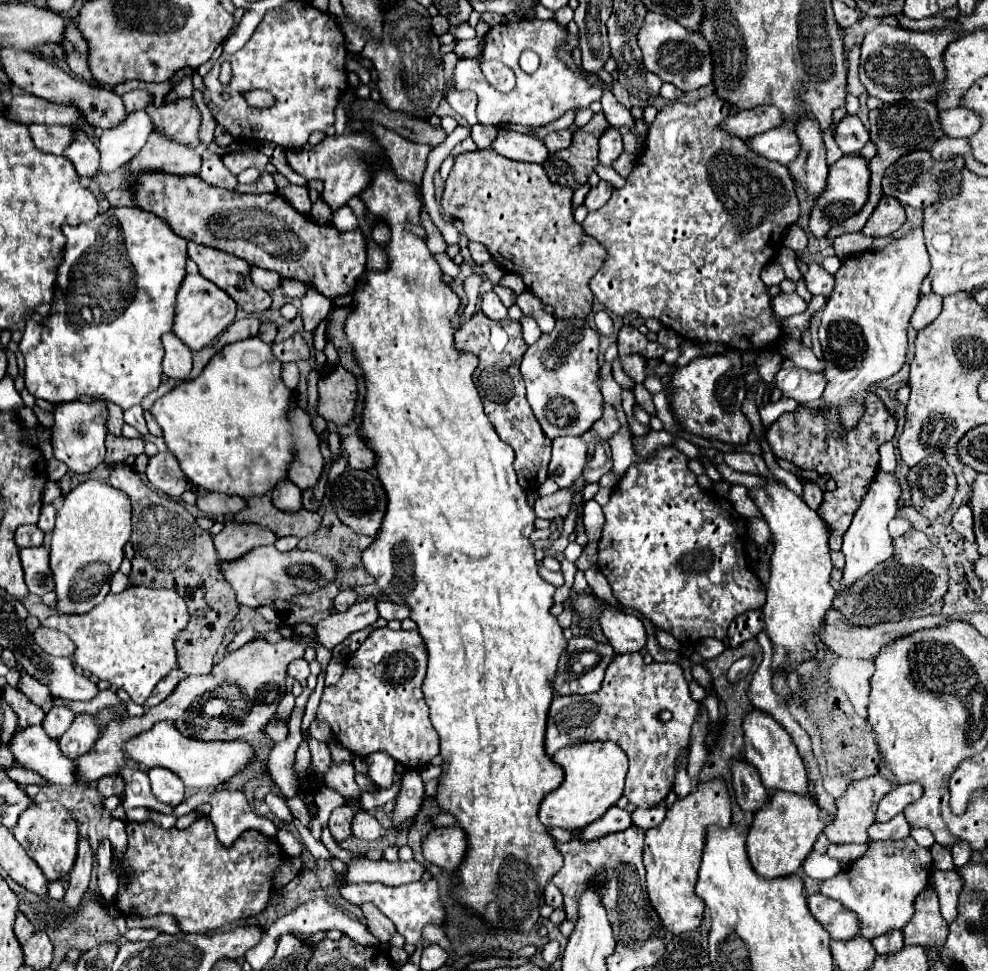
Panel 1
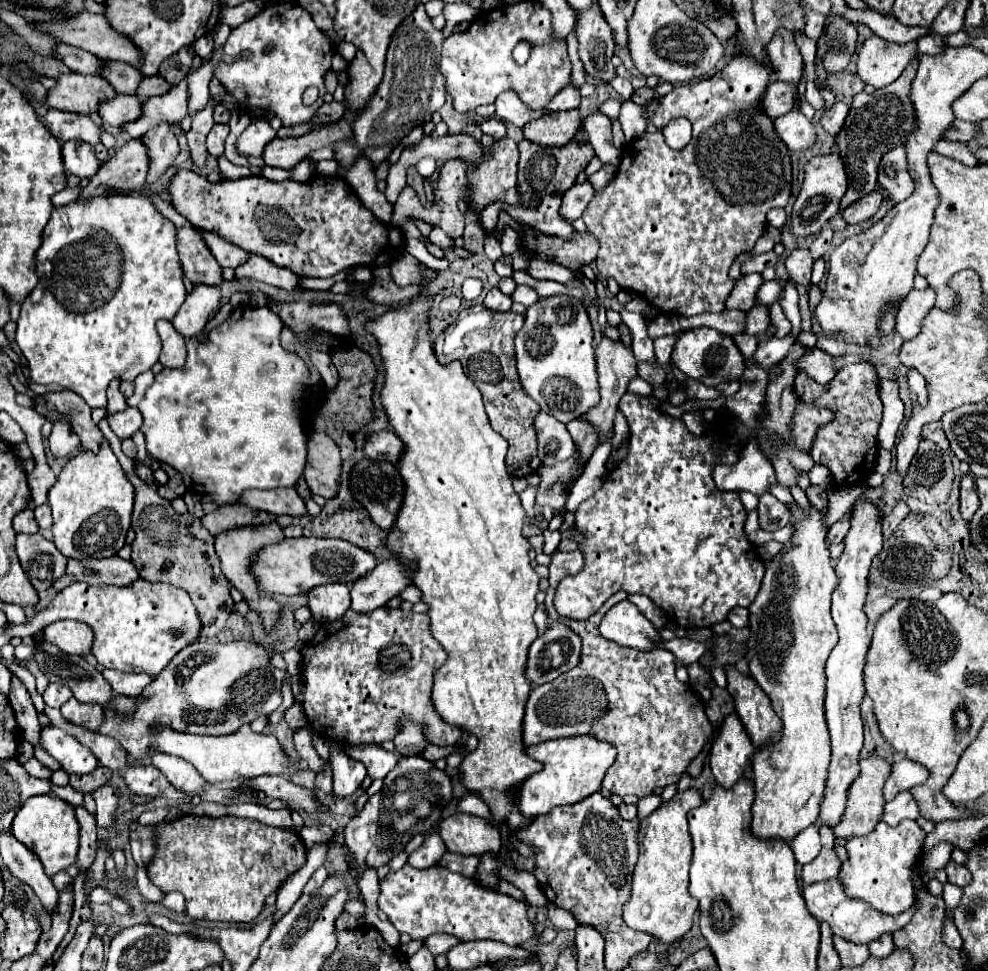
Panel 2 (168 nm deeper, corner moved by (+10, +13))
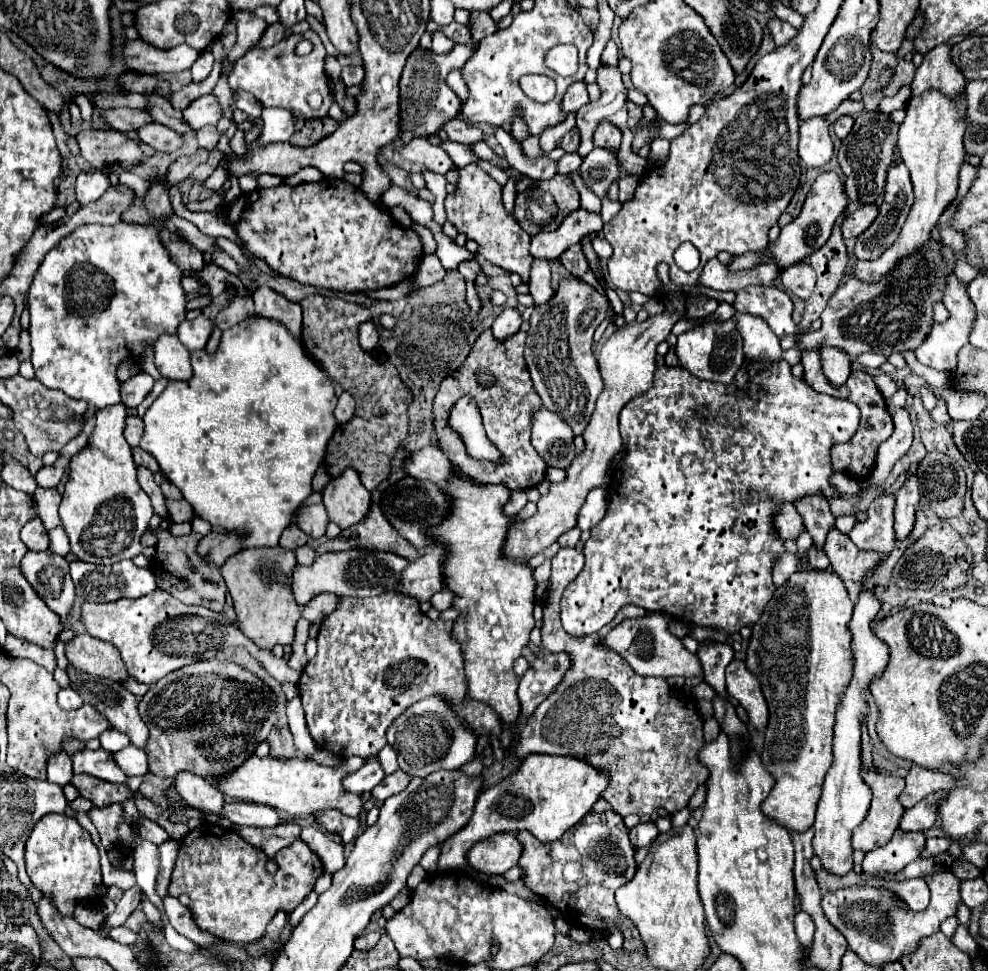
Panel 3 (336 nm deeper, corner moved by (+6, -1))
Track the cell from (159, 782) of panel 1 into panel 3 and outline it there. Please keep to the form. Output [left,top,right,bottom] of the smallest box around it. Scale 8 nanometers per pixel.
[174,774,224,814]

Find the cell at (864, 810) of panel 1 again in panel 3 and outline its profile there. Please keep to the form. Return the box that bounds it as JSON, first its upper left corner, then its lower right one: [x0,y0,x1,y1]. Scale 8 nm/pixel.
[852,772,906,852]

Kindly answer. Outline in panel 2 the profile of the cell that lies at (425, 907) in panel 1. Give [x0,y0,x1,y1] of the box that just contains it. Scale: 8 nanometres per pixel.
[378,866,536,946]

